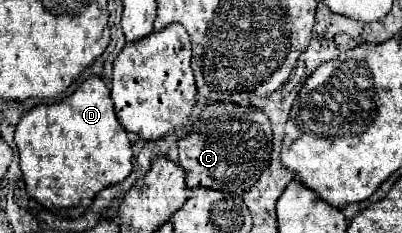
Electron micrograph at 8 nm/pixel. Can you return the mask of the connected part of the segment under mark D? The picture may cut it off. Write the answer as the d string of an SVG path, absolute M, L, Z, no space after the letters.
M90 74L70 96L56 104L28 110L16 128L16 146L26 192L42 206L66 216L80 216L96 192L122 182L132 172L132 144L120 126L106 82Z

